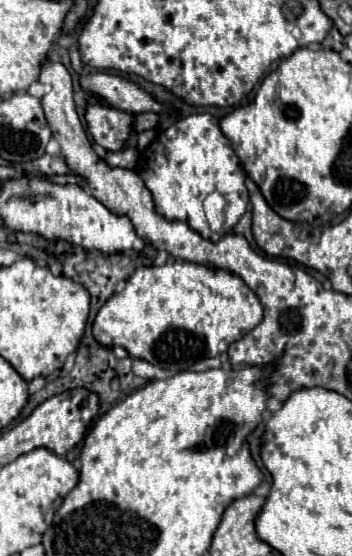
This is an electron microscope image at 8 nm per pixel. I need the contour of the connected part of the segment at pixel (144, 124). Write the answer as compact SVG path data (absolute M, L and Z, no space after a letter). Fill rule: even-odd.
M139 114L135 118L135 130L133 132L143 132L143 130L153 130L159 126L159 114Z

